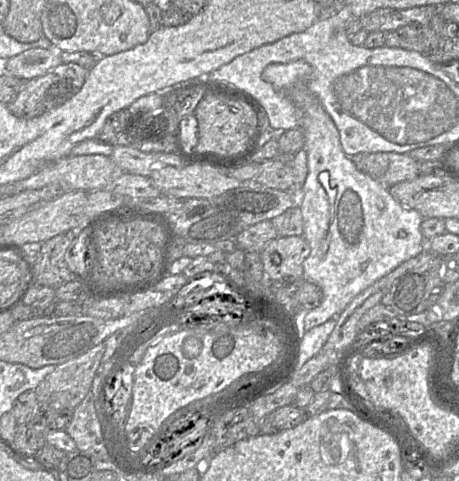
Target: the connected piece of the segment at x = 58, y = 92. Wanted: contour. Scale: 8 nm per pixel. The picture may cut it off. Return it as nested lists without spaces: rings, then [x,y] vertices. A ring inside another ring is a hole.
[[[61,63],[45,75],[24,81],[21,90],[8,104],[10,111],[20,118],[33,118],[65,103],[83,86],[89,69],[76,63]]]

